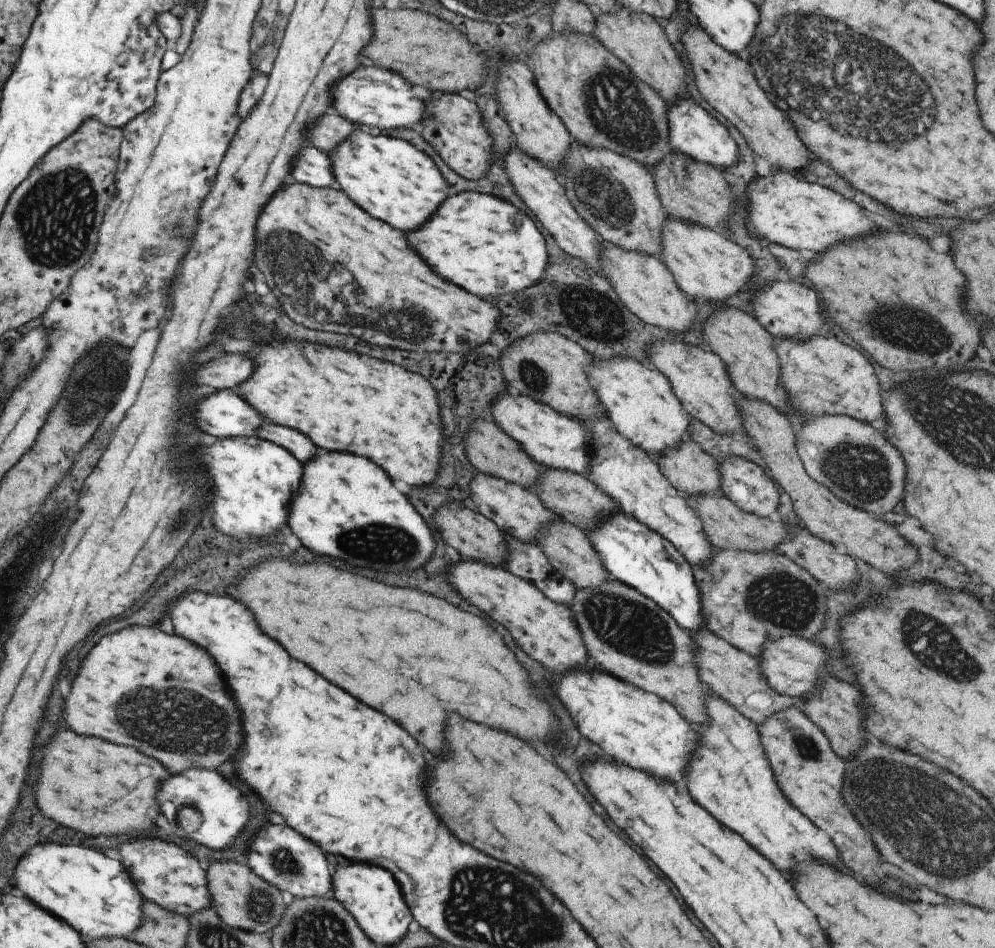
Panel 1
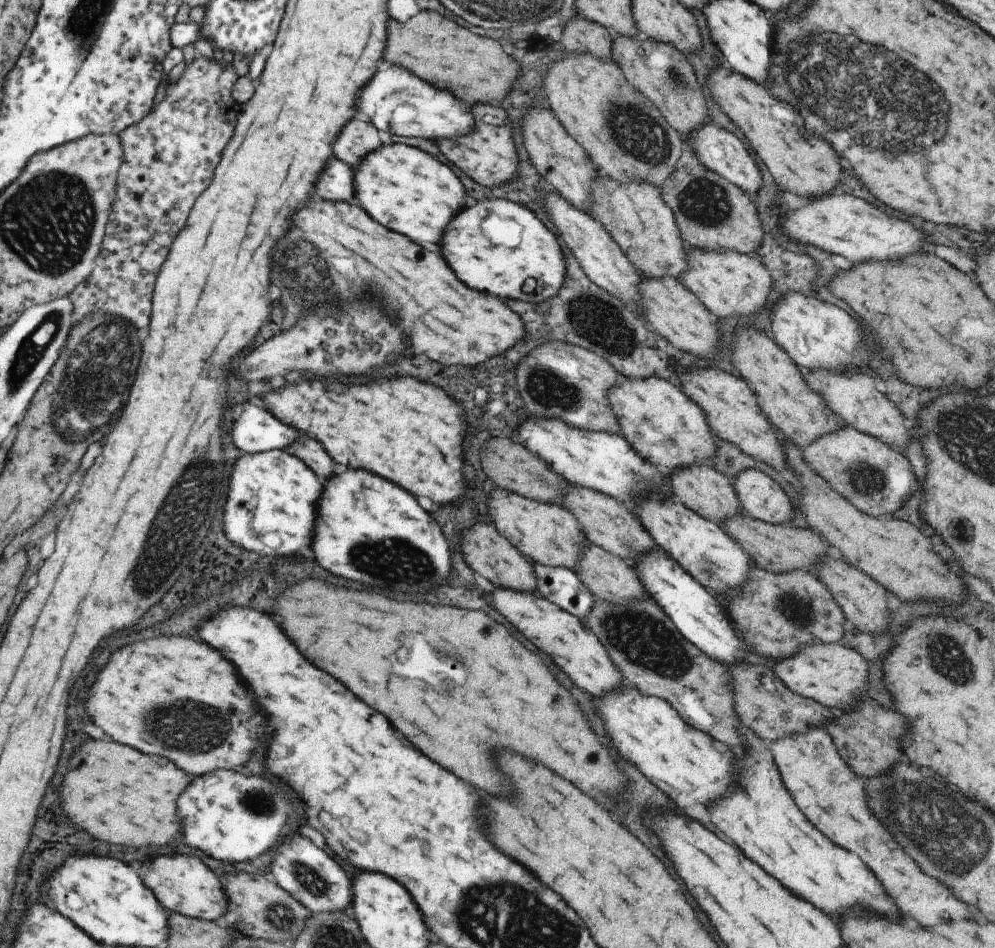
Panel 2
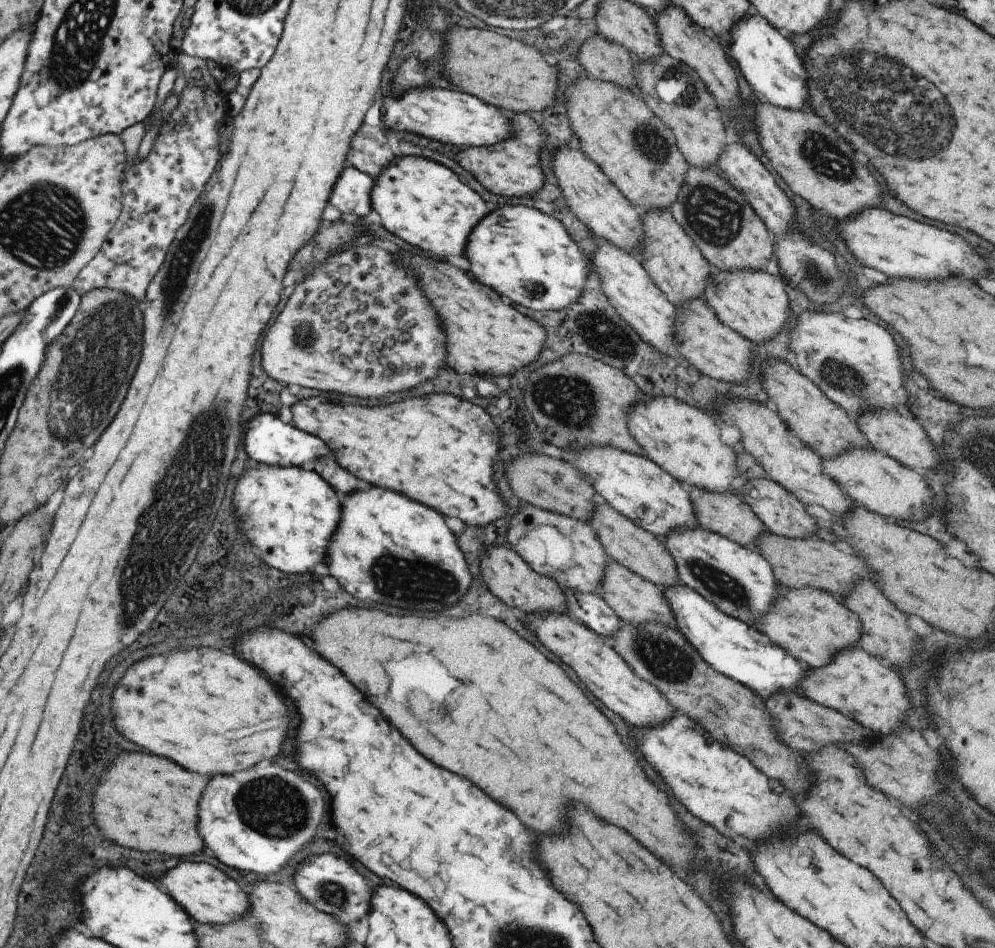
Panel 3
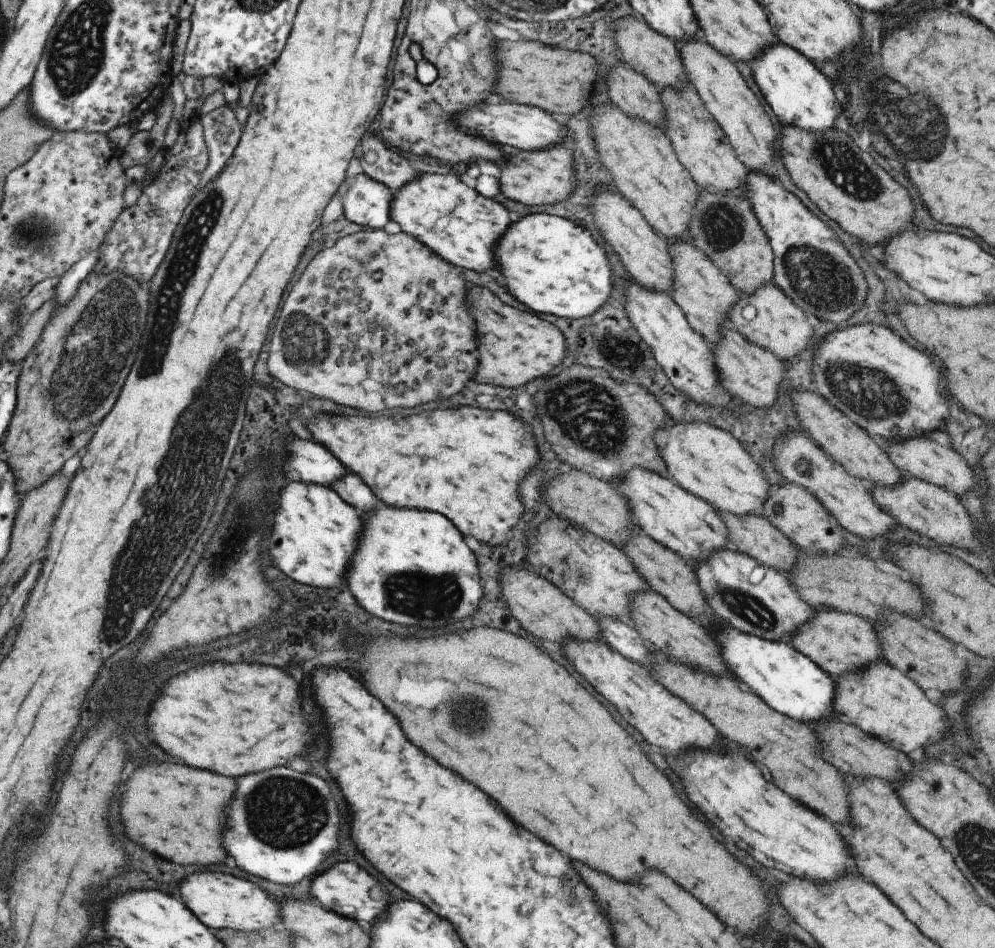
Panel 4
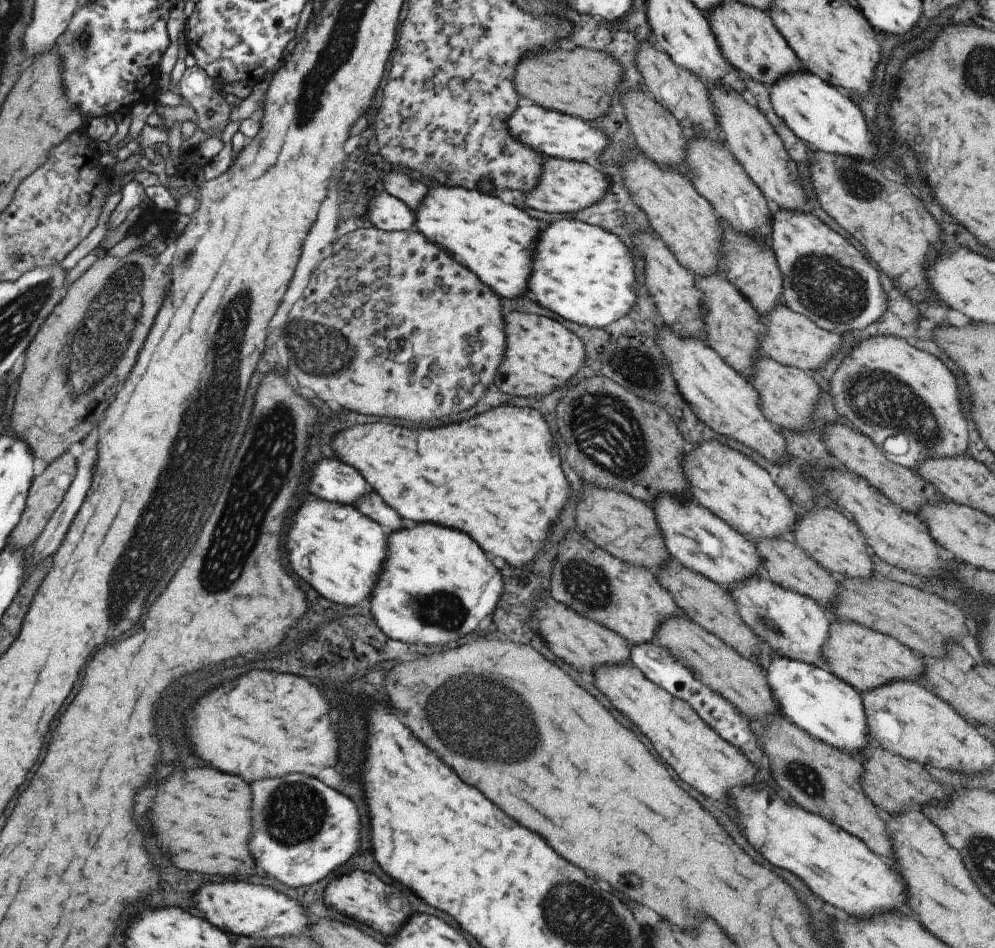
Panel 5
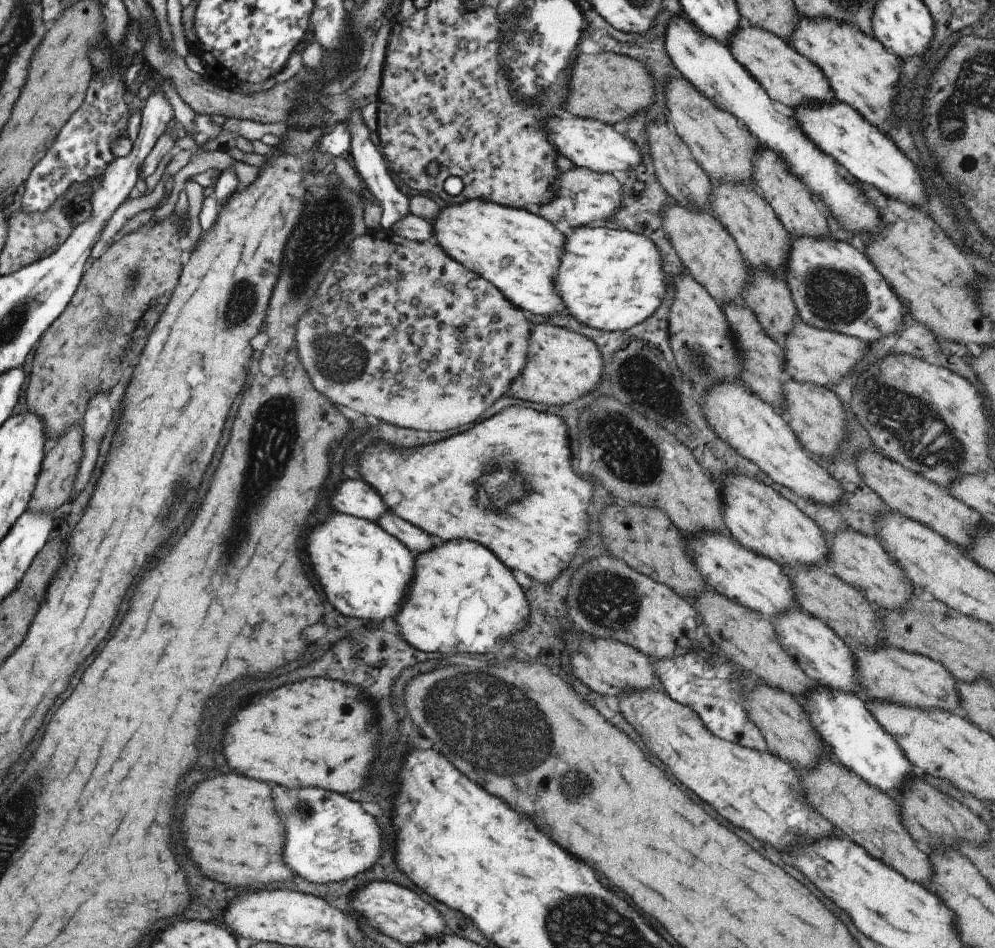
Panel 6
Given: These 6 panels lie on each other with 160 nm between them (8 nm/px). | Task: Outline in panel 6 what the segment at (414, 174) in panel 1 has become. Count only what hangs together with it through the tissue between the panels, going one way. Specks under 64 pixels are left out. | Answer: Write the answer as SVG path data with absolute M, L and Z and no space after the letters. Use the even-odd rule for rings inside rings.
M471 199L439 208L431 226L436 244L449 258L490 282L514 307L539 316L563 312L564 305L560 295L553 290L552 278L564 249L564 236L548 220L529 213L523 207L516 209L491 201Z

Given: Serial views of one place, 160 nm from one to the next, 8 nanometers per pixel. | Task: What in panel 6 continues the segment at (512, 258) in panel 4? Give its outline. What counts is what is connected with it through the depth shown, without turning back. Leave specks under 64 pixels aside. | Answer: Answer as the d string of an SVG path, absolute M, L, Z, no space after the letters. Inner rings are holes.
M586 225L573 228L571 234L564 236L564 249L552 282L553 290L560 295L569 316L595 330L625 330L639 325L659 306L668 284L663 277L654 242L645 238L645 235L625 229L614 230L603 226L593 228Z

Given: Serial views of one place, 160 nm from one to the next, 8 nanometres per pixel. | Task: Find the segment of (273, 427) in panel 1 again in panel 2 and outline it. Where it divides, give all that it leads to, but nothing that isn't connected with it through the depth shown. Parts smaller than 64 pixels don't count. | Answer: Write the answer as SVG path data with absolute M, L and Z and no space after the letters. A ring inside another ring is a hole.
M299 433L289 446L284 446L282 449L304 462L319 480L325 480L333 474L331 458L315 440L311 440L311 436Z

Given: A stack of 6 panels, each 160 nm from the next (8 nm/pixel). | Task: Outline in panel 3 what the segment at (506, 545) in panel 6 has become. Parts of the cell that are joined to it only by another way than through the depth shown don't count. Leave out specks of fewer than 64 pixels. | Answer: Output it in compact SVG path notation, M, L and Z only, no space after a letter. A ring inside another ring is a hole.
M429 393L429 396L403 398L381 406L335 404L321 402L317 396L311 396L307 400L297 400L289 408L295 428L323 440L327 448L333 450L335 462L367 484L401 492L443 516L455 516L463 520L470 527L485 526L506 512L496 485L493 484L491 470L497 453L497 438L493 438L497 428L480 406L449 393Z

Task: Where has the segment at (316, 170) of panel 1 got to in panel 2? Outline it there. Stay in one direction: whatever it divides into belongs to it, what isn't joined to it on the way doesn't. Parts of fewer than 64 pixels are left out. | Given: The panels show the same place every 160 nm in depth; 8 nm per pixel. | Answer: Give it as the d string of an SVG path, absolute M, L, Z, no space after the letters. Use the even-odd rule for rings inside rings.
M329 158L329 162L325 162L325 170L321 170L321 174L317 176L313 192L325 200L352 202L354 201L352 178L353 173L349 166L335 158Z

